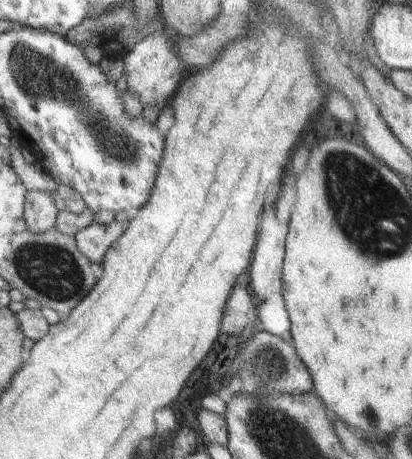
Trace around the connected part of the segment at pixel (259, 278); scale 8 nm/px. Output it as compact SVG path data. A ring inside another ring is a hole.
M274 203L268 204L266 209L263 209L261 218L257 243L248 268L250 272L248 288L260 298L260 301L264 301L272 296L278 296L283 287L283 260L289 225L276 219Z

